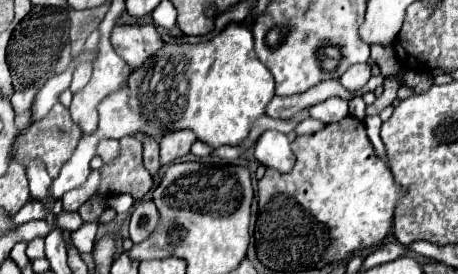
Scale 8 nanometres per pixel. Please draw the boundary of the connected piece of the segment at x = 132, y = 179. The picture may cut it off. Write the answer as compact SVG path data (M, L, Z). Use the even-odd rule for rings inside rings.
M135 136L121 138L121 156L113 164L105 164L101 176L99 192L109 196L127 192L135 200L141 200L153 186L153 178L141 160L141 140Z

